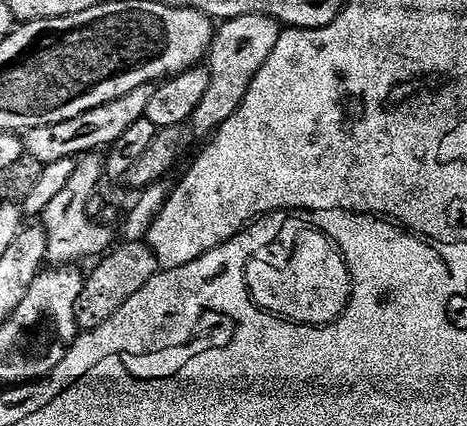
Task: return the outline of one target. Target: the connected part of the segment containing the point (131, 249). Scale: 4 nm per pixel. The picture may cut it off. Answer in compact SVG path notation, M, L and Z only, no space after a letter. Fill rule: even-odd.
M126 241L121 246L119 251L111 250L101 260L103 263L91 275L85 276L82 292L76 301L76 321L83 332L95 331L104 321L108 321L108 317L116 314L120 305L128 301L128 297L140 293L146 282L160 270L151 248L145 242Z

